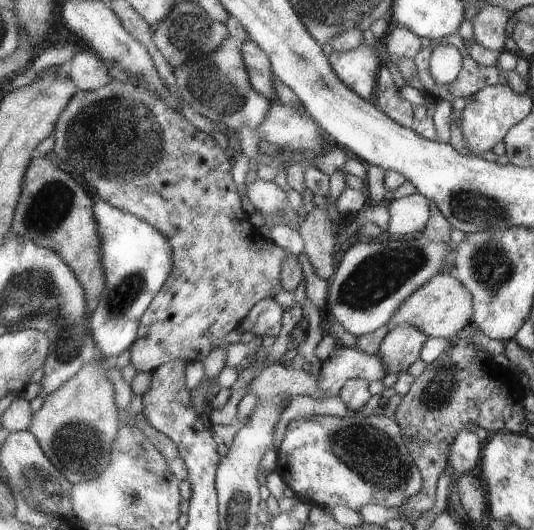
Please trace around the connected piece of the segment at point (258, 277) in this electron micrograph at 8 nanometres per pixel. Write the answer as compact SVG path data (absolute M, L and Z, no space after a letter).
M112 78L111 82L95 91L76 91L74 98L68 103L66 110L59 116L55 125L55 131L51 134L54 139L55 163L58 168L72 175L76 180L81 181L90 191L98 196L98 199L106 201L116 208L123 209L137 217L140 217L148 224L154 225L164 237L166 237L172 248L174 248L174 270L172 270L167 282L159 294L155 296L154 302L143 315L140 323L138 336L129 348L132 366L137 372L154 370L175 360L184 361L186 364L196 361L203 361L215 347L224 347L224 336L239 325L251 312L251 308L262 299L271 298L283 290L282 286L282 266L283 260L287 259L287 254L282 247L279 247L272 240L263 239L258 232L258 222L250 218L247 211L243 208L242 198L238 195L236 187L238 184L232 179L232 152L222 151L216 144L212 136L194 127L178 109L174 109L167 101L161 101L154 91L137 87L132 83L122 82Z

